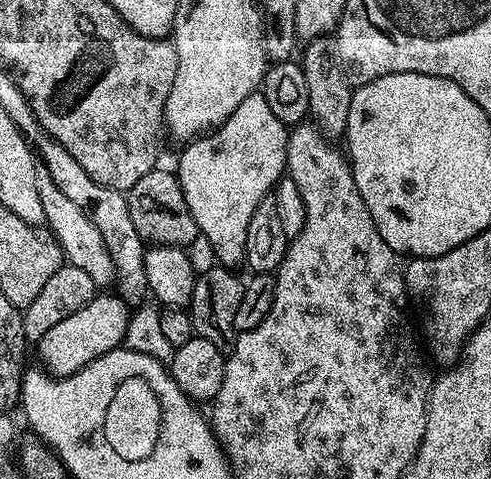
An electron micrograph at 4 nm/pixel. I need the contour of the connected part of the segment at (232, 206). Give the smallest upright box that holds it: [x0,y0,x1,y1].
[176,91,287,270]

